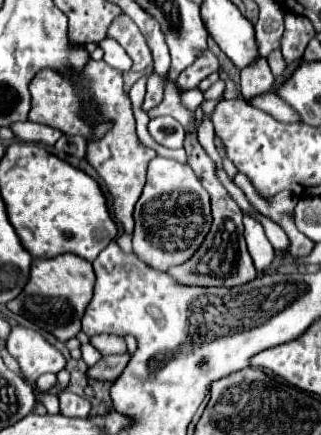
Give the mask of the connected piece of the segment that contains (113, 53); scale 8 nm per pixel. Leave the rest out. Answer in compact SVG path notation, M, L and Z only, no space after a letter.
M103 39L101 43L99 43L99 47L105 51L105 63L109 65L109 67L113 67L113 69L117 69L117 71L129 71L131 69L131 65L133 65L133 61L131 61L131 57L127 55L125 49L117 43L117 41L111 41L111 39Z

